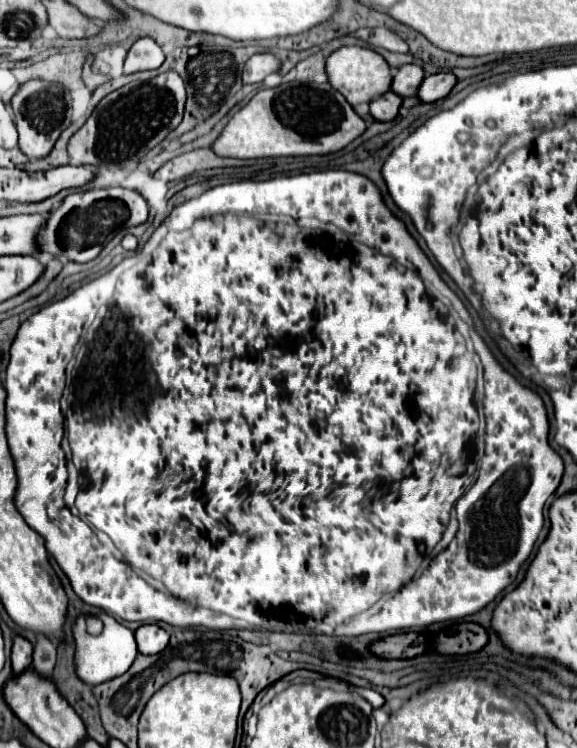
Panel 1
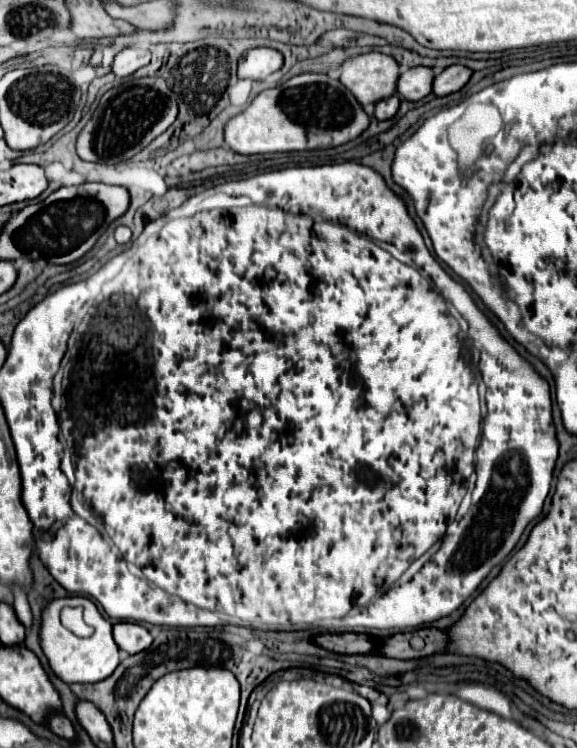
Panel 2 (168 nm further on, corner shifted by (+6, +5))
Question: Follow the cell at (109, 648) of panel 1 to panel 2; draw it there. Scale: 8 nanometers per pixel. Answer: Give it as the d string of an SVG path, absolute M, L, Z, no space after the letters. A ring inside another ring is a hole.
M64 597L64 599L52 599L42 609L42 623L40 623L40 647L50 663L50 669L60 677L64 683L96 683L114 673L114 669L120 663L120 649L114 643L112 637L112 625L106 621L96 605L86 597ZM64 605L82 605L84 607L84 621L94 627L94 635L90 637L76 637L72 631L68 631L60 623L60 611Z

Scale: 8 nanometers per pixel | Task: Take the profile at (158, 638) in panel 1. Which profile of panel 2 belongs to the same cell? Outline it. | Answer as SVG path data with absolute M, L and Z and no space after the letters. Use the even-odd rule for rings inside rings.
M116 623L112 627L112 635L114 635L116 645L130 655L148 649L152 643L150 633L138 623Z

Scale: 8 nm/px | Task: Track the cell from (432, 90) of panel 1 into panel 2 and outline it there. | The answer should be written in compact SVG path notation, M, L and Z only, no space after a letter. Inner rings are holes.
M452 65L452 67L444 69L440 75L436 75L434 95L444 97L444 95L450 95L450 93L456 93L468 83L470 77L472 77L472 69L468 69L464 65Z

